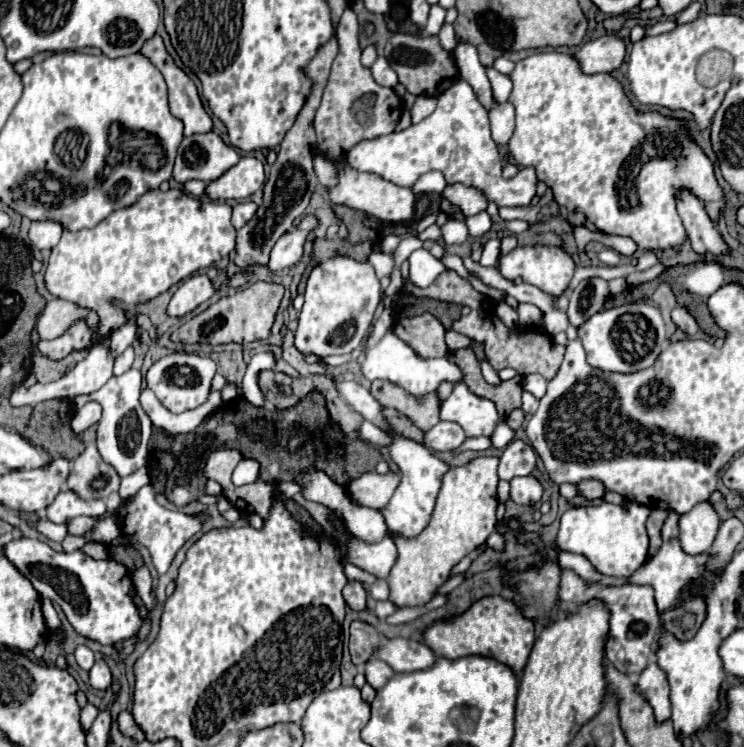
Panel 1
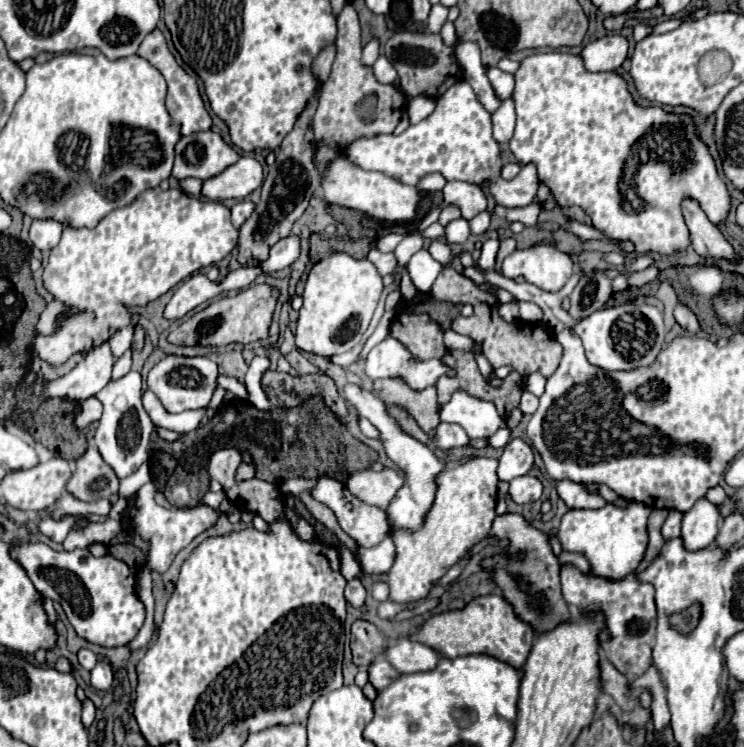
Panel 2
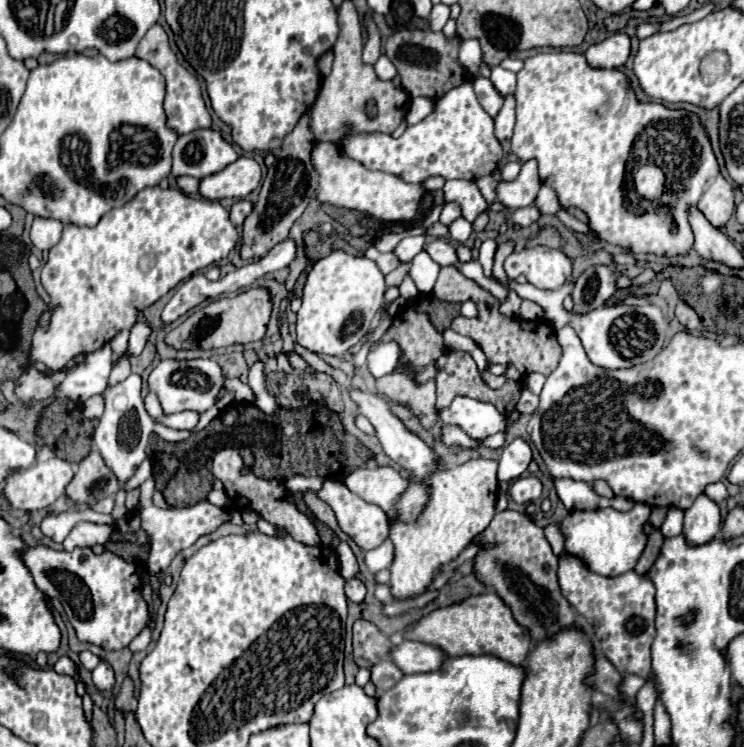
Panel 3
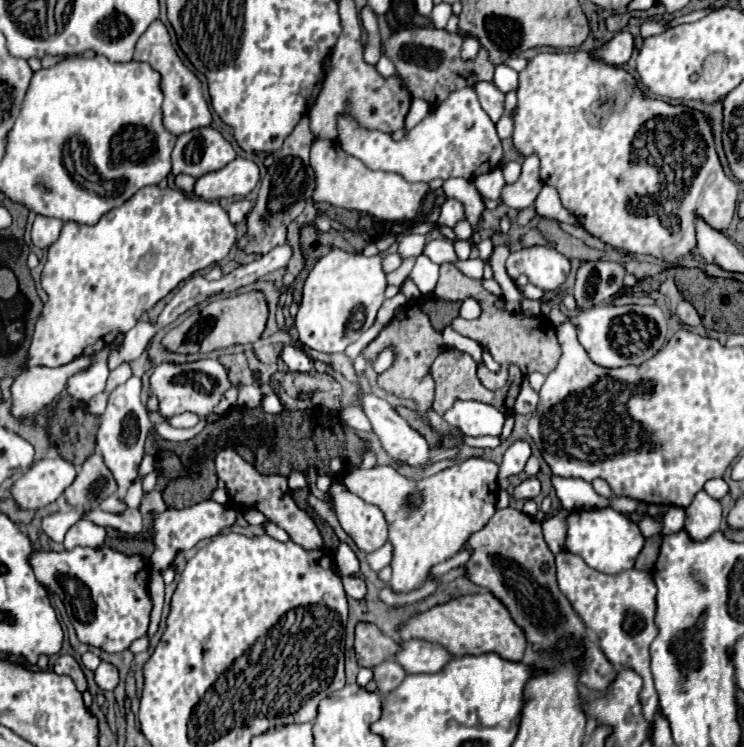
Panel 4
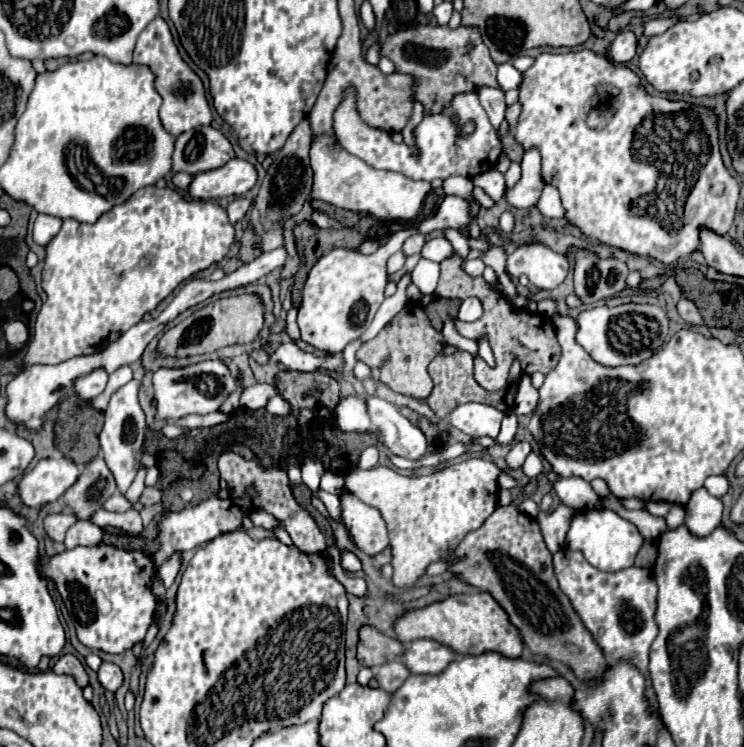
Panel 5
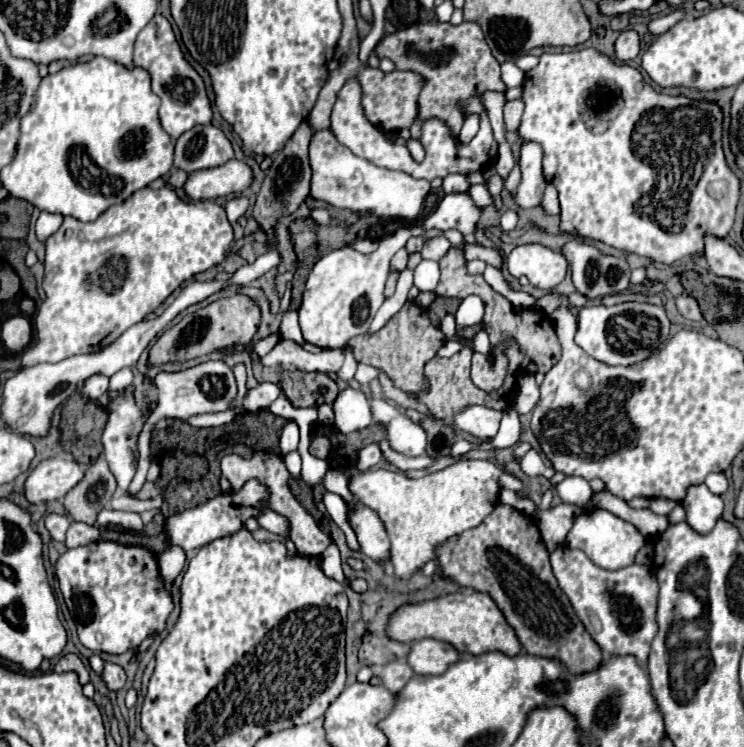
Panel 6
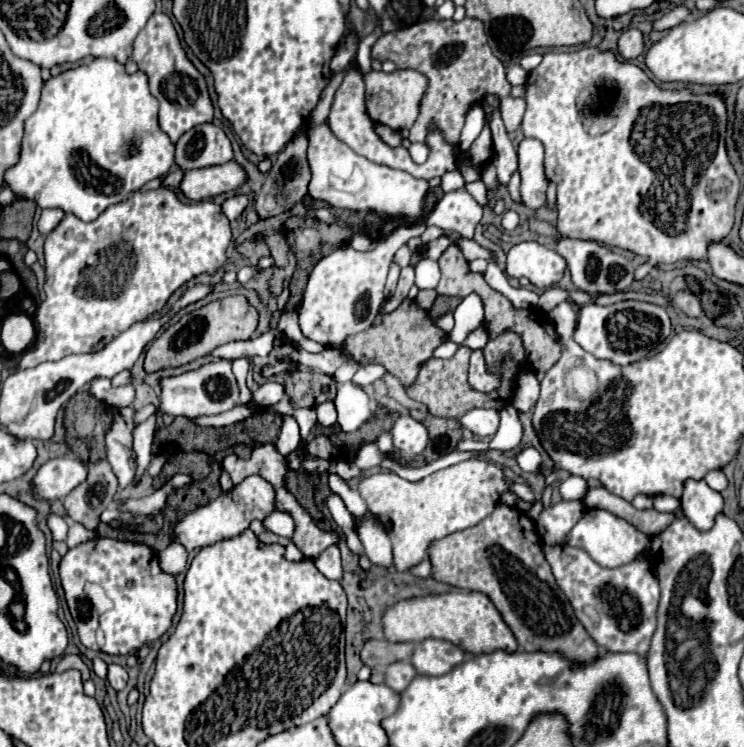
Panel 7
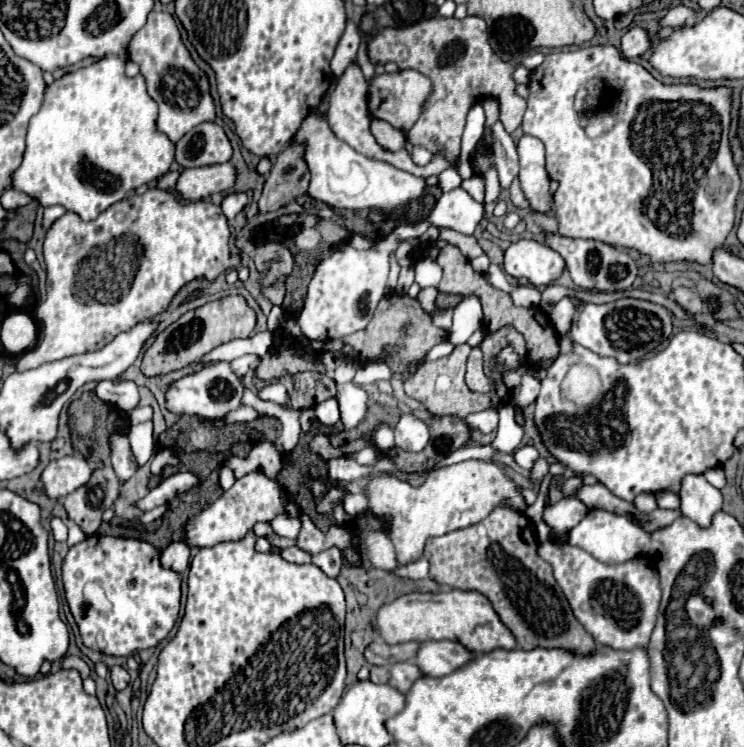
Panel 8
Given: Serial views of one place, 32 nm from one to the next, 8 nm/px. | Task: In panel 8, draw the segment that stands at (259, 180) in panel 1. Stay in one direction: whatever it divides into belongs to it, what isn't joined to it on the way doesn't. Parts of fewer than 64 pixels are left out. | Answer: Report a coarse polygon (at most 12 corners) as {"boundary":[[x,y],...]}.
{"boundary":[[230,162],[184,168],[174,190],[202,200],[234,184]]}

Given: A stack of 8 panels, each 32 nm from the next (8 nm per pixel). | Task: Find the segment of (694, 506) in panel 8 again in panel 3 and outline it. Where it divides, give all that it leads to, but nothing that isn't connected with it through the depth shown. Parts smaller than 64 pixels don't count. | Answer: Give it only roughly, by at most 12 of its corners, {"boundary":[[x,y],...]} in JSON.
{"boundary":[[700,494],[686,510],[684,536],[692,546],[720,532],[720,506]]}

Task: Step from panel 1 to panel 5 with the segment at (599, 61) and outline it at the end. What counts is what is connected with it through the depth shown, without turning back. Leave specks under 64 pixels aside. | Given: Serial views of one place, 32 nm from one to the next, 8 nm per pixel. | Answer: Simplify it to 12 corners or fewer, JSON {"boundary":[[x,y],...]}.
{"boundary":[[622,30],[610,46],[608,58],[628,62],[636,56],[638,40]]}

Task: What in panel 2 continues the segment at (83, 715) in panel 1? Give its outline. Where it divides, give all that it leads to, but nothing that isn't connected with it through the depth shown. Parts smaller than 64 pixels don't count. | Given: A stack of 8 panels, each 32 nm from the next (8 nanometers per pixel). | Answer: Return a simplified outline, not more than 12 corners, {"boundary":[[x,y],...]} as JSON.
{"boundary":[[88,698],[82,707],[82,722],[89,729],[96,707]]}

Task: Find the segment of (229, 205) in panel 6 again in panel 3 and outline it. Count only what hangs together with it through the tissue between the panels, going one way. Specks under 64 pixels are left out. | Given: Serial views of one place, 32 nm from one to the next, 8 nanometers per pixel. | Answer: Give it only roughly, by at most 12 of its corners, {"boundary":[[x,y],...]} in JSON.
{"boundary":[[236,202],[230,220],[240,226],[252,210],[252,202]]}

